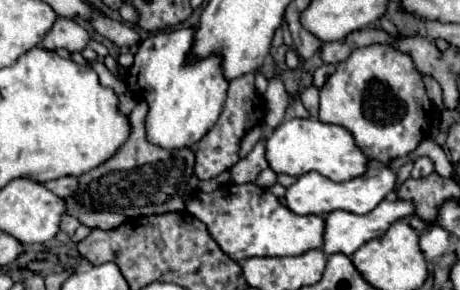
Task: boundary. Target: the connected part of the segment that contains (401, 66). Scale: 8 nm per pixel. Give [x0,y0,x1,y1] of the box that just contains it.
[319,44,431,166]

